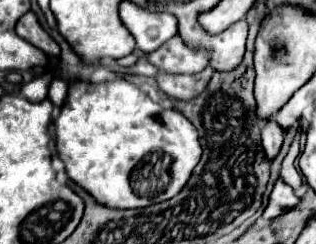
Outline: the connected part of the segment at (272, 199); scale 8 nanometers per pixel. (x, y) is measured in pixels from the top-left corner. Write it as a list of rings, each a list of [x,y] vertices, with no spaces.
[[[275,180],[273,190],[271,190],[271,196],[269,196],[269,204],[263,210],[263,218],[265,220],[271,220],[271,218],[275,218],[275,216],[279,216],[279,214],[283,214],[287,210],[291,210],[297,202],[299,202],[299,198],[291,190],[291,186],[287,186],[281,180]]]

